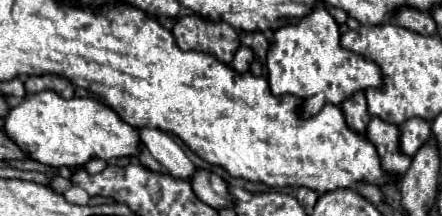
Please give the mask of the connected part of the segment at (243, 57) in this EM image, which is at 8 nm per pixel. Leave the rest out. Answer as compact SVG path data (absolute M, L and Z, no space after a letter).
M240 47L240 49L236 51L234 61L232 61L232 69L234 69L236 73L248 73L252 59L254 59L254 53L252 53L248 47Z

